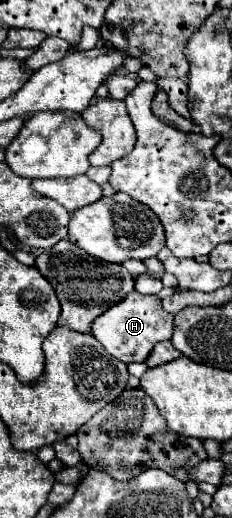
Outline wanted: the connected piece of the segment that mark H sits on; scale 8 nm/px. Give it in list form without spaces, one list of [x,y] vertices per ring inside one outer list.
[[[131,292],[125,296],[119,304],[103,312],[103,316],[97,316],[91,324],[93,336],[103,344],[111,356],[119,358],[121,362],[143,362],[153,346],[163,340],[171,340],[173,336],[173,314],[165,312],[161,306],[161,300],[155,296],[143,296],[139,292]]]

